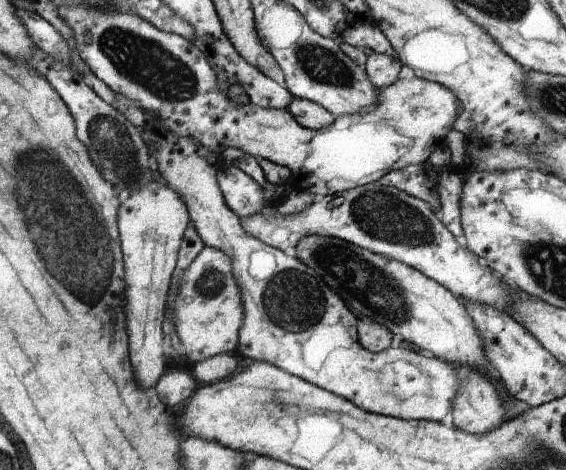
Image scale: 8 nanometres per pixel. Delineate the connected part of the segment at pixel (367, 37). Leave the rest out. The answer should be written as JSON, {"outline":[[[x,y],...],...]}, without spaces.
{"outline":[[[356,21],[350,23],[341,42],[347,42],[347,44],[356,47],[361,46],[361,48],[371,48],[375,53],[383,53],[387,56],[396,55],[390,40],[373,23]]]}

